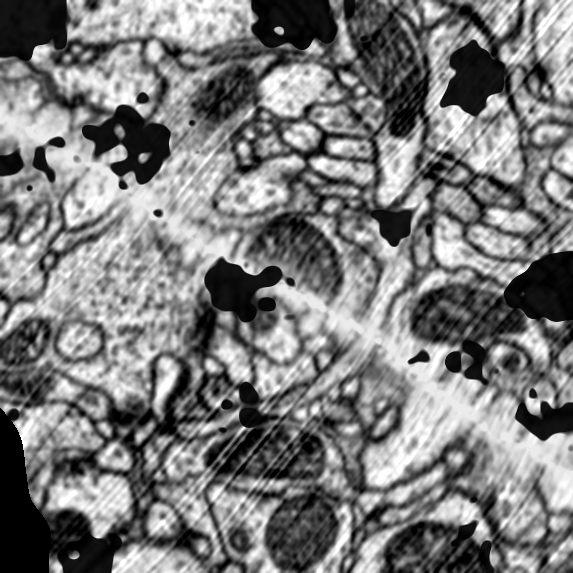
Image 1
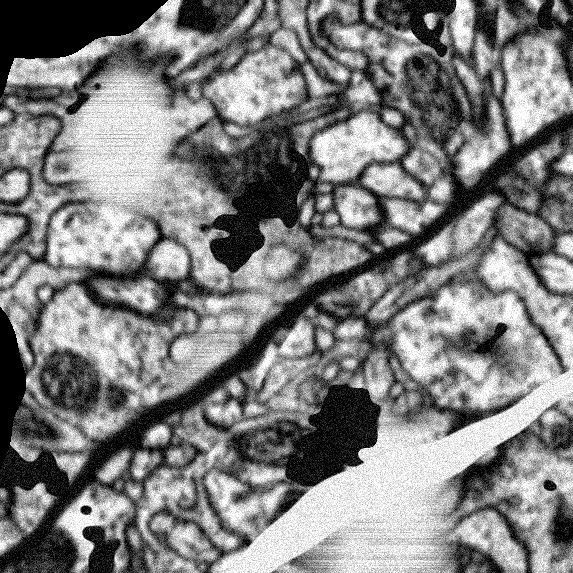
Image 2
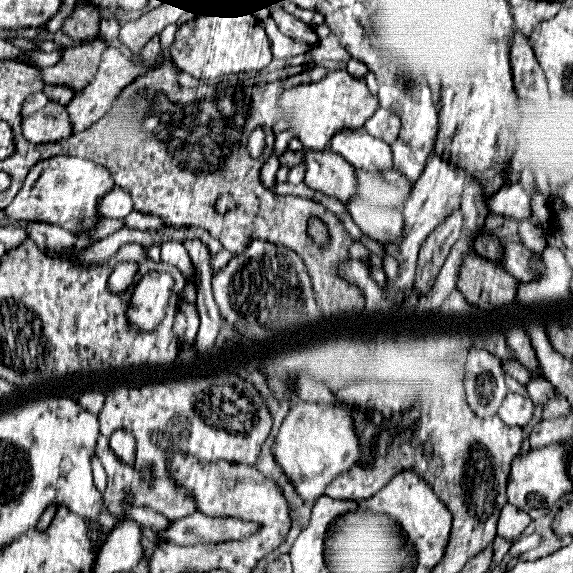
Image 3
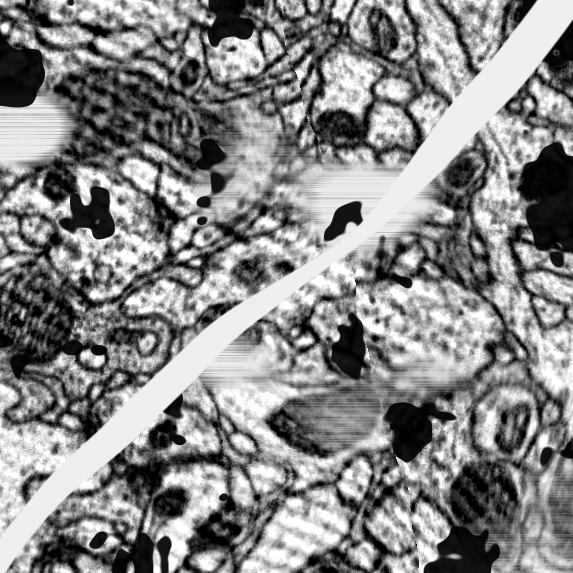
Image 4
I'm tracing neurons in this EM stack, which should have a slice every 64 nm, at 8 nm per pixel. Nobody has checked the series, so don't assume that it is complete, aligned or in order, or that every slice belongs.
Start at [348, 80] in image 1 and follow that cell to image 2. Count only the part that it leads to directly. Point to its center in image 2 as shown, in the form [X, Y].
[394, 119]

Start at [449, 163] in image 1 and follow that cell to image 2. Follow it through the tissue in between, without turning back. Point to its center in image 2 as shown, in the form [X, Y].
[524, 196]

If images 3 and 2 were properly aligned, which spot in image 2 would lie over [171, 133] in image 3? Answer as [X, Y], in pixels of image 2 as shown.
[227, 185]

